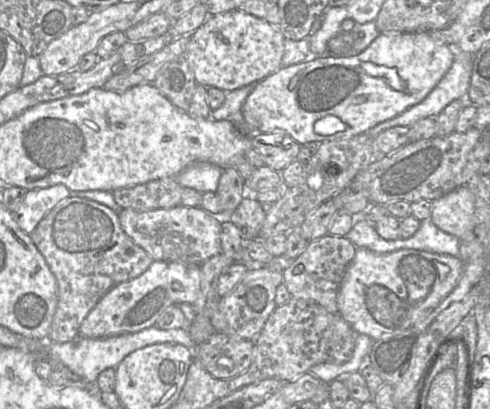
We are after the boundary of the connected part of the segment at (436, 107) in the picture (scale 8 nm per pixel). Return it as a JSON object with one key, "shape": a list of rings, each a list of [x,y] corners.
{"shape":[[[457,44],[448,46],[454,54],[453,64],[426,98],[400,115],[370,128],[366,131],[369,135],[376,137],[383,130],[397,126],[410,127],[420,119],[437,116],[447,105],[457,99],[466,100],[474,54],[461,50]]]}

